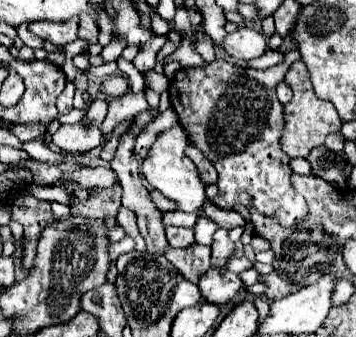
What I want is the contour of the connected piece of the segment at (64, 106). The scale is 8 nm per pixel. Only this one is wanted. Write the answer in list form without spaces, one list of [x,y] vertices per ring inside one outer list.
[[[67,81],[63,93],[57,97],[57,111],[59,113],[69,113],[73,109],[73,91],[75,91],[75,85]]]

